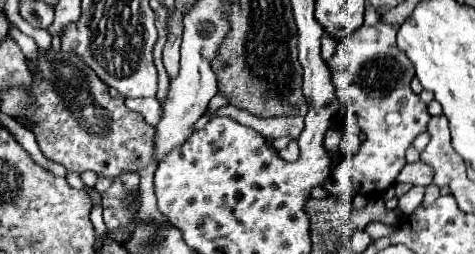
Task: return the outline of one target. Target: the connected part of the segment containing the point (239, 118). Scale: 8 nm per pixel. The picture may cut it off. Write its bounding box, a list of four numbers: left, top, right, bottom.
[216,104,304,138]

